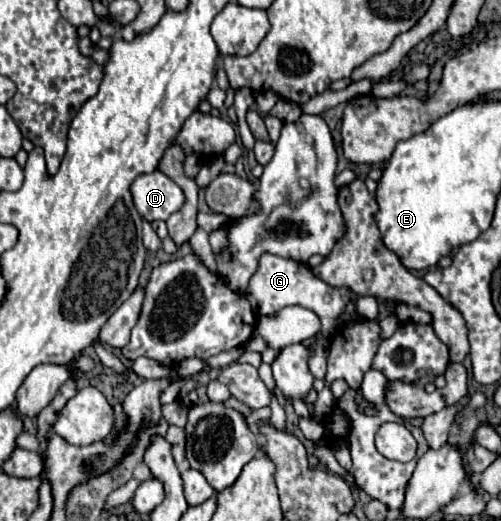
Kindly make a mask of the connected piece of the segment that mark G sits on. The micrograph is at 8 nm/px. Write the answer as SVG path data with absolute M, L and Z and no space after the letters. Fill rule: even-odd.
M263 254L263 260L259 260L259 270L251 278L251 284L247 288L247 298L251 300L251 306L259 314L269 314L269 312L279 312L285 306L297 304L307 310L313 310L323 326L321 326L321 336L329 336L335 330L335 320L337 316L345 310L345 304L351 300L353 292L349 288L335 288L317 278L311 268L303 262L287 260L281 256L267 256Z

